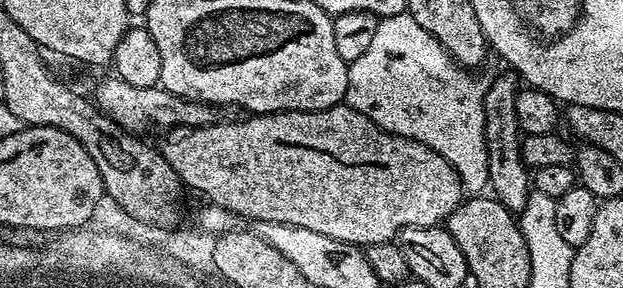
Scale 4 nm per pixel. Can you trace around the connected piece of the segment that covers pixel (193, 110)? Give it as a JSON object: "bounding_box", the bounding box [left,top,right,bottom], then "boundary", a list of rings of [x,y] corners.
{"bounding_box":[94,74,238,134],"boundary":[[[109,74],[105,80],[96,84],[96,96],[94,103],[101,112],[118,126],[122,126],[133,134],[144,134],[147,128],[201,128],[211,124],[223,124],[237,119],[238,108],[235,104],[222,104],[213,106],[204,104],[201,100],[187,100],[181,96],[175,96],[162,87],[143,88],[142,86],[130,86],[130,82],[120,79],[115,74]]]}

